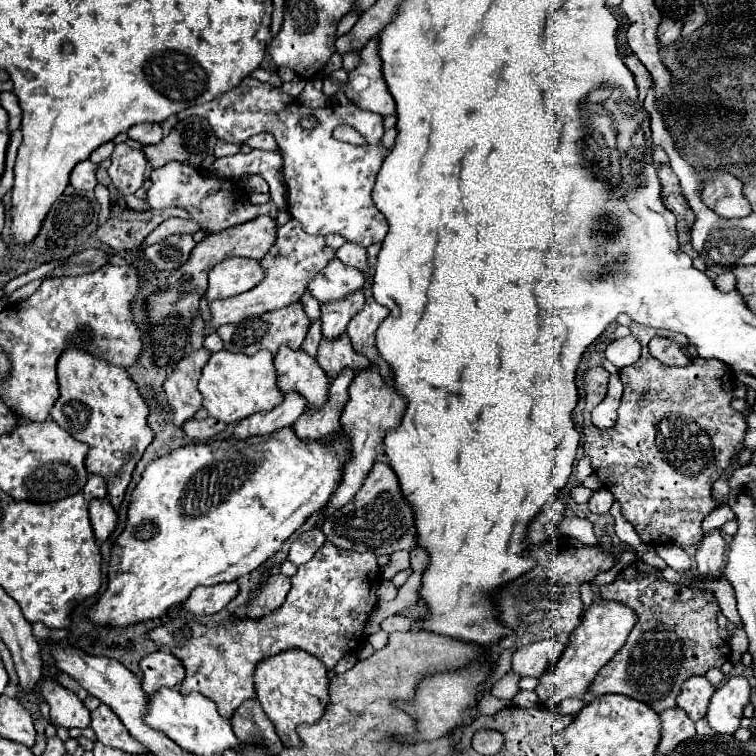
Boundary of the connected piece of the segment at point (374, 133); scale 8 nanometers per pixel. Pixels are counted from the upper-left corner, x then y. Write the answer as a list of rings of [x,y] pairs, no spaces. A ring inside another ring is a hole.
[[[245,77],[227,93],[215,97],[209,103],[185,109],[177,117],[185,115],[205,117],[211,123],[215,135],[229,143],[243,143],[263,131],[271,133],[283,153],[289,213],[303,225],[307,233],[339,233],[345,235],[345,239],[351,243],[363,247],[385,241],[389,223],[371,199],[375,177],[391,153],[391,149],[387,149],[381,141],[385,133],[381,115],[365,111],[357,105],[327,105],[317,111],[309,111],[309,107],[299,105],[297,101],[289,101],[289,95],[285,95],[281,89],[275,89],[253,77]],[[303,117],[315,117],[317,127],[303,129]],[[337,125],[351,125],[365,137],[367,145],[349,145],[333,139],[333,129]]]

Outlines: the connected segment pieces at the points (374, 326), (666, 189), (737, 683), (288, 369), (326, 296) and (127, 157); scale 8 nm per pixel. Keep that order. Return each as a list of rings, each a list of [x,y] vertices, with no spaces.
[[[367,297],[365,307],[361,309],[361,313],[357,313],[357,319],[353,319],[353,323],[349,323],[347,335],[349,335],[351,343],[353,343],[353,349],[359,355],[365,355],[373,365],[377,365],[379,373],[389,383],[391,371],[389,371],[387,363],[379,357],[377,347],[375,347],[375,333],[377,333],[379,325],[385,321],[387,315],[389,315],[387,307],[379,305],[373,297]]]
[[[665,163],[659,167],[659,179],[663,185],[663,201],[667,203],[669,211],[673,211],[679,219],[677,219],[677,231],[679,231],[679,245],[681,249],[689,255],[689,257],[697,257],[697,251],[691,247],[691,225],[695,221],[695,215],[679,187],[679,181],[675,177],[675,173],[671,171],[671,167]]]
[[[731,675],[723,687],[719,687],[709,703],[707,721],[709,727],[721,735],[733,735],[739,729],[743,707],[749,703],[751,685],[743,675]]]
[[[281,347],[275,355],[277,387],[283,395],[299,393],[307,399],[307,409],[321,411],[329,399],[329,379],[319,363],[305,351]]]
[[[333,259],[313,283],[309,283],[309,293],[319,303],[333,303],[339,299],[345,299],[357,291],[363,291],[367,285],[367,279],[361,271],[341,263],[339,259]]]
[[[119,143],[111,155],[111,167],[107,169],[113,185],[123,193],[131,195],[143,187],[147,157],[143,151],[131,149],[127,143]]]

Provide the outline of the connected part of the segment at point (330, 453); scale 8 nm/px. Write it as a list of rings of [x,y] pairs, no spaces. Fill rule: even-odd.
[[[291,427],[279,439],[249,439],[249,443],[193,443],[151,461],[131,493],[123,533],[111,547],[107,591],[87,611],[95,627],[129,627],[161,617],[171,605],[181,605],[197,585],[235,581],[271,559],[309,515],[321,511],[341,479],[349,443],[339,435],[331,445],[301,443]]]

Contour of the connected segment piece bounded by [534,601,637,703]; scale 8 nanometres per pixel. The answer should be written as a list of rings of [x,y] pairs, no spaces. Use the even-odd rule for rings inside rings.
[[[595,601],[585,611],[581,625],[569,637],[569,643],[567,643],[563,655],[559,657],[559,661],[549,671],[545,671],[543,677],[539,678],[539,683],[534,691],[540,701],[549,700],[551,703],[559,703],[561,699],[569,699],[569,697],[581,699],[589,691],[597,671],[625,645],[627,635],[631,633],[633,625],[637,623],[635,619],[637,619],[635,611],[623,603]]]

